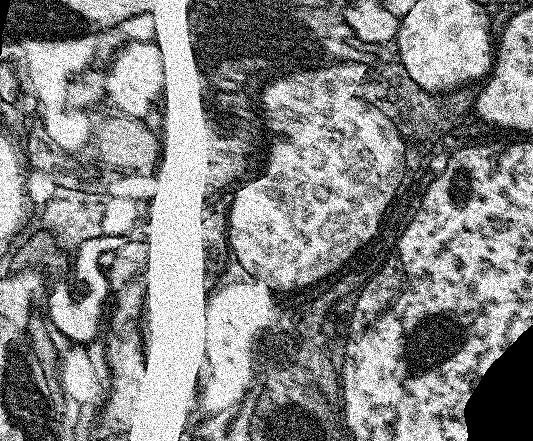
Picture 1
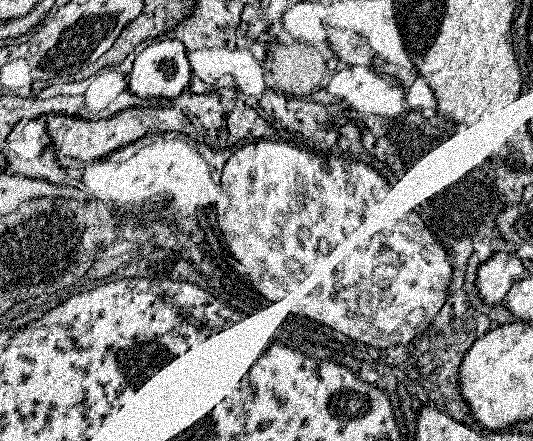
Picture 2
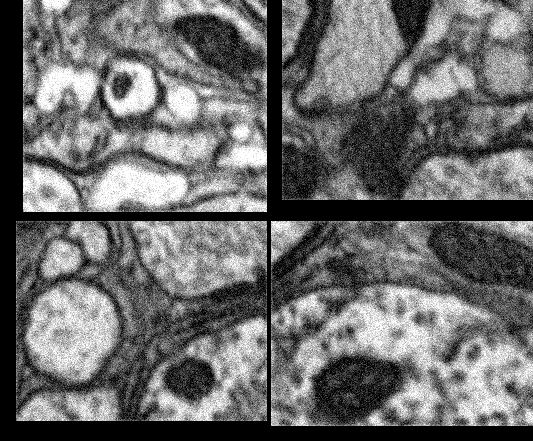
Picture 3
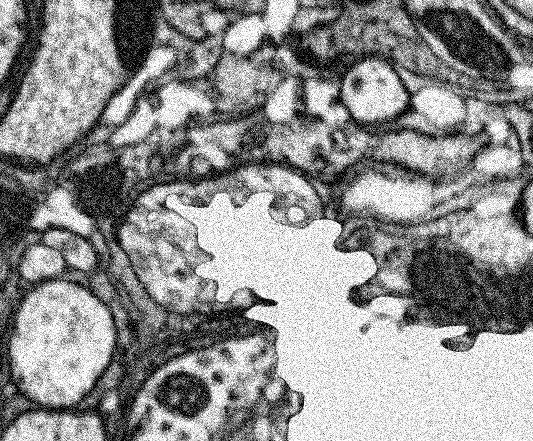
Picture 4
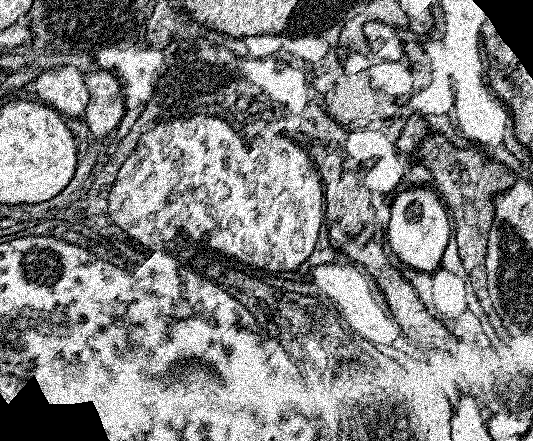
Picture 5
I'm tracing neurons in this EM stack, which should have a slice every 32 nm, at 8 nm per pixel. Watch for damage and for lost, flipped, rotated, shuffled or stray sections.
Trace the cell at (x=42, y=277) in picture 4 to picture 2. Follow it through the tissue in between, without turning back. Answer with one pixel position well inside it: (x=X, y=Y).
(x=529, y=300)

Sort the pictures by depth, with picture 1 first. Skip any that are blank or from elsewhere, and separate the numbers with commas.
1, 2, 3, 5, 4

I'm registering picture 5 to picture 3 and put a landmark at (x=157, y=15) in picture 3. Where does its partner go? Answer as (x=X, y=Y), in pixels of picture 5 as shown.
(x=493, y=194)

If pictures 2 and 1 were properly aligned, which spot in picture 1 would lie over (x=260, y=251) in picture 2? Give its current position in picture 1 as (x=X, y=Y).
(x=310, y=257)

